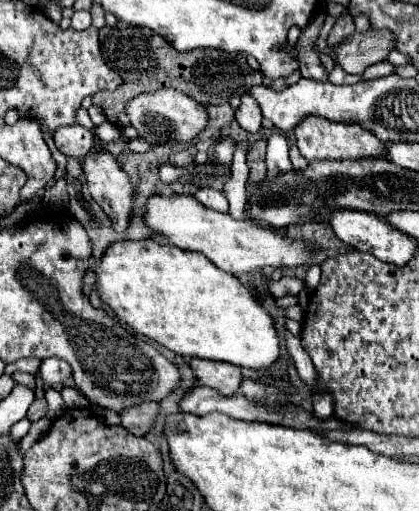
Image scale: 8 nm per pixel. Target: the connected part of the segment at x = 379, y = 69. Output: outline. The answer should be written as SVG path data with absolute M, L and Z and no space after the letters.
M386 59L382 63L376 63L374 67L364 71L364 79L376 79L376 77L384 77L384 75L392 75L394 73L394 65L388 63Z

